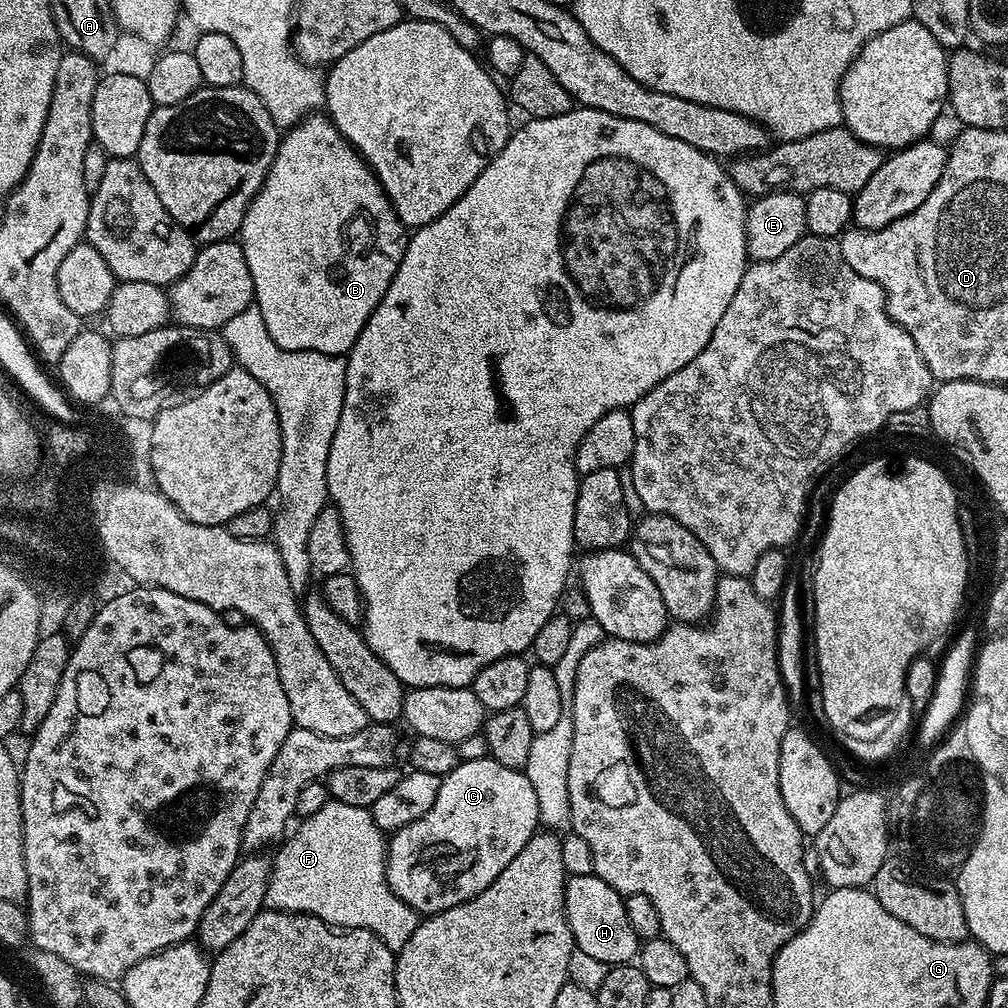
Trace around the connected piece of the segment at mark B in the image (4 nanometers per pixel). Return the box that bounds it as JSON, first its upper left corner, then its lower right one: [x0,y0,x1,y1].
[238,114,408,356]

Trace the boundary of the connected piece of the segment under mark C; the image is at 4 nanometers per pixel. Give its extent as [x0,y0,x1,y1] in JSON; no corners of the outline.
[388,760,538,917]

